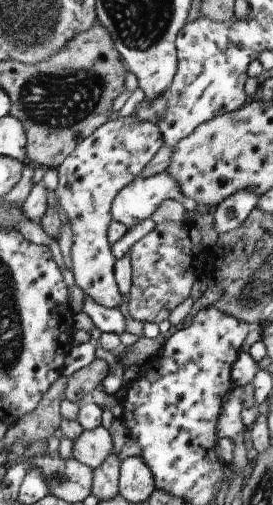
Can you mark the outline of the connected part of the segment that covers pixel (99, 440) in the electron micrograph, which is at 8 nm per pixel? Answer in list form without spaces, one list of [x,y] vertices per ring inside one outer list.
[[[103,425],[85,430],[73,441],[72,453],[89,467],[97,469],[109,457],[114,445],[111,432]]]

